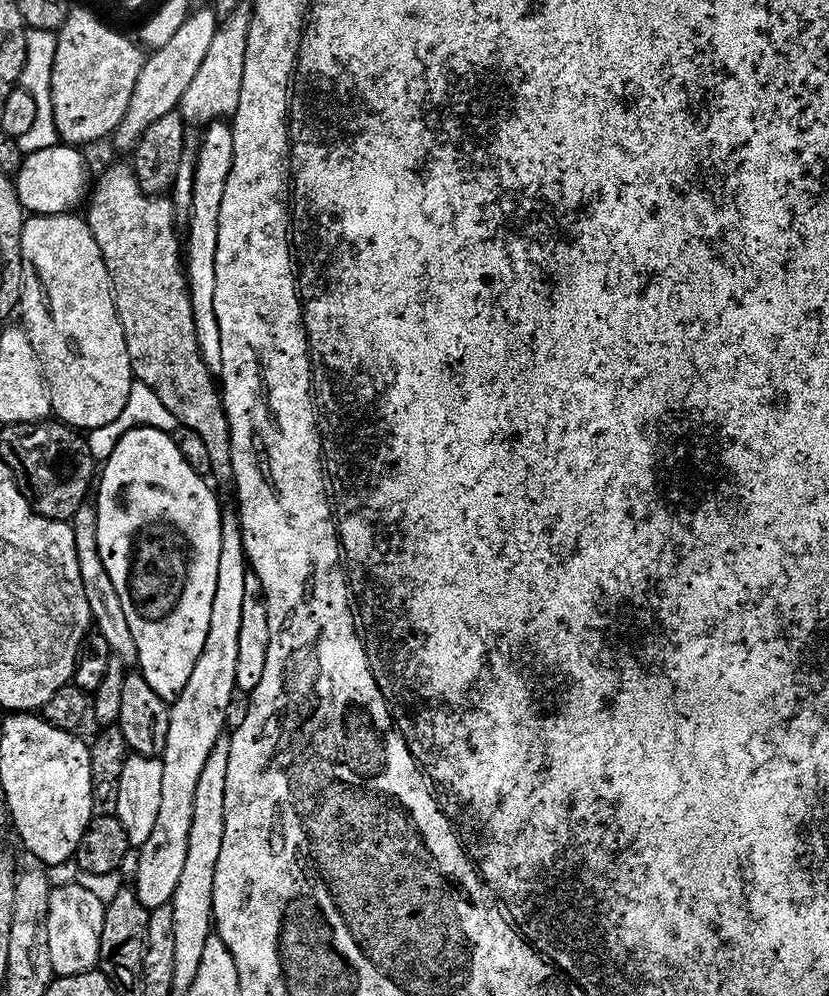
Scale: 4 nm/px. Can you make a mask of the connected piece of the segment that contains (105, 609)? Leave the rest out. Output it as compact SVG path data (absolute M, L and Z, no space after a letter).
M86 502L79 508L78 514L72 521L75 530L75 546L78 550L79 570L82 573L82 582L86 591L87 601L90 603L90 608L93 617L95 631L102 637L106 638L106 642L110 642L110 650L113 656L121 659L128 666L135 665L138 661L138 642L134 642L134 633L130 630L130 622L126 619L126 614L123 613L122 600L118 596L118 590L114 587L114 582L110 578L110 574L105 568L105 563L102 562L101 552L98 550L98 526L97 512L93 503Z

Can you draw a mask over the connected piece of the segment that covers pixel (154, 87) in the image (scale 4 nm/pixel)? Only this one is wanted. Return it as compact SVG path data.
M206 6L201 12L193 11L188 21L166 42L166 46L155 49L145 59L144 69L138 78L138 86L134 86L134 98L130 98L130 106L126 110L126 118L120 123L118 136L130 146L135 145L140 135L158 118L177 111L184 100L186 90L190 90L190 82L194 82L202 62L206 62L206 54L210 54L210 46L214 42L214 34L218 27L216 14Z

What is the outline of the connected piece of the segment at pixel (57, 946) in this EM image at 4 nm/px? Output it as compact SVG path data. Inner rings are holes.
M80 884L53 887L48 929L52 970L57 977L77 976L83 972L91 972L100 964L105 907L103 899L100 901L90 889L83 888Z

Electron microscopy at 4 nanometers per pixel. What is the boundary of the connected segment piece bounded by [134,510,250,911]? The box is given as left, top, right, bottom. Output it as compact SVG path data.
M228 510L221 513L222 553L218 566L218 587L215 591L213 613L210 618L210 632L206 646L199 658L194 672L187 682L186 690L173 701L170 711L170 730L163 754L162 803L158 810L154 833L140 849L136 868L134 891L139 901L149 911L171 903L182 880L186 868L186 855L189 850L190 829L194 820L194 804L197 800L198 782L206 768L210 754L220 739L223 739L224 726L232 696L237 691L238 643L242 628L242 609L246 576L250 565L245 554L243 528L239 515Z

